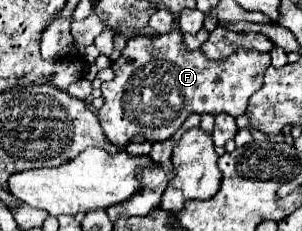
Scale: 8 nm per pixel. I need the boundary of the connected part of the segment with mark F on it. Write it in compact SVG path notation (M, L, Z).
M177 29L163 35L137 35L127 41L127 47L123 49L121 57L113 63L113 71L115 71L113 81L107 81L101 85L105 103L97 111L97 117L101 121L105 137L121 149L129 145L129 141L135 135L143 135L151 143L165 141L177 133L177 129L185 123L185 119L191 113L199 113L199 115L229 113L231 117L243 115L247 109L249 97L263 85L263 73L269 65L271 65L269 53L259 53L249 49L237 49L227 59L211 61L203 57L201 49L189 51L183 43L183 33Z

